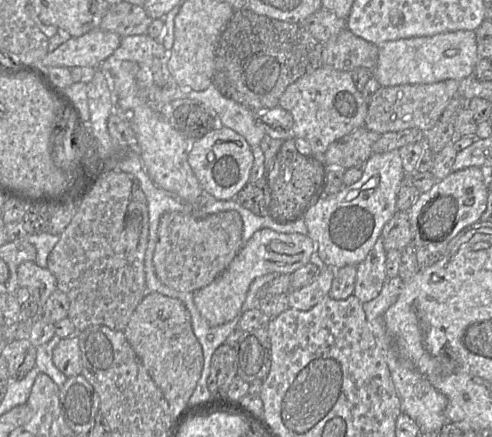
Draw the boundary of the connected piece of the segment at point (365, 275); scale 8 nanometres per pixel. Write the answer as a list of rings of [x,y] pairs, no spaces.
[[[382,236],[377,239],[366,258],[357,266],[355,295],[362,303],[368,302],[380,293],[386,280],[387,251]]]

